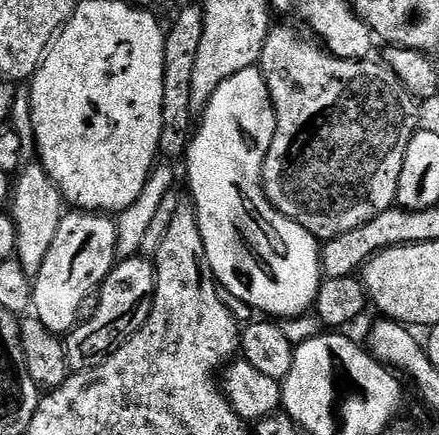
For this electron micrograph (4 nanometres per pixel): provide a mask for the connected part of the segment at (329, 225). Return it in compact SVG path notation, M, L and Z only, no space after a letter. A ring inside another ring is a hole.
M282 25L279 29L278 26L271 28L264 43L260 68L262 78L265 79L266 86L272 91L274 98L276 131L272 139L272 147L266 156L266 162L262 165L262 186L265 187L266 197L274 204L274 208L282 212L288 219L294 220L300 227L304 227L304 230L310 232L319 242L325 243L354 228L360 228L364 223L368 223L368 219L376 219L376 215L395 208L398 199L400 171L404 167L404 155L408 151L408 143L419 128L419 106L416 104L414 96L404 87L404 83L400 83L397 75L390 70L390 66L381 60L378 62L374 61L375 59L365 61L340 59L327 53L321 44L310 41L305 41L296 30Z

